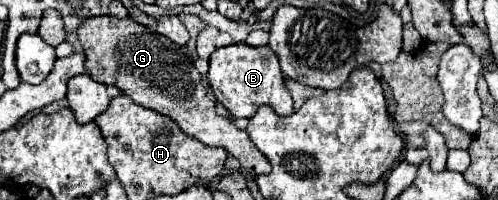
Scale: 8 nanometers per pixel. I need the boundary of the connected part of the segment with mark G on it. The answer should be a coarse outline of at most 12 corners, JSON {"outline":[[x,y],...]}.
{"outline":[[89,17],[85,69],[225,147],[249,175],[271,163],[215,113],[179,45],[131,17]]}

